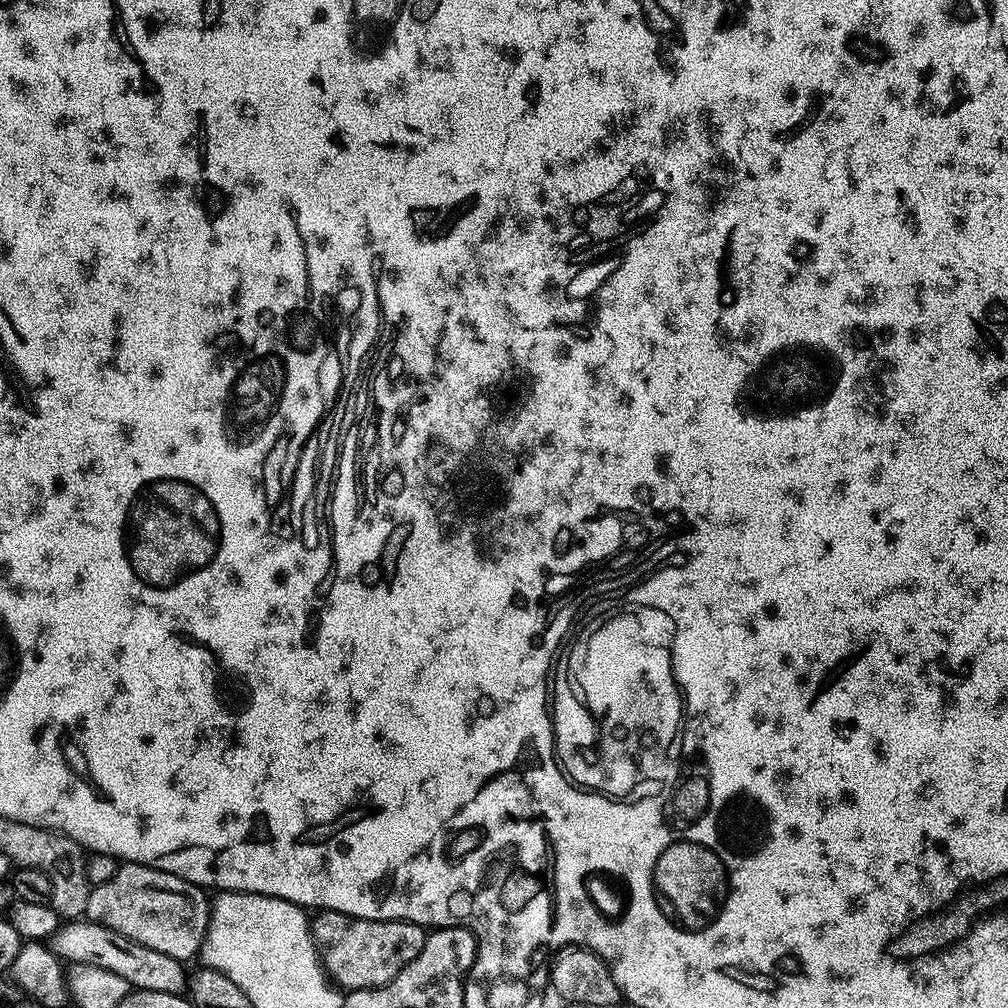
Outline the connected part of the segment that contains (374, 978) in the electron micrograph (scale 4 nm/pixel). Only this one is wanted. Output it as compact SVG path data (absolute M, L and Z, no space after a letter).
M327 910L317 911L311 917L310 929L312 941L316 944L316 951L329 981L344 990L377 988L393 980L410 961L418 958L426 935L425 929L420 925L408 924L404 920L358 920L354 916Z

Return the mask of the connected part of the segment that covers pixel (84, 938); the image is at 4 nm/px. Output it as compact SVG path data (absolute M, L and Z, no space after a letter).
M81 918L61 923L50 937L50 947L61 961L68 964L102 966L102 970L110 970L110 974L126 978L128 985L142 992L154 990L179 996L187 993L190 988L190 976L189 973L184 973L185 965L181 961L170 958L170 954L150 950L150 946L142 946L94 920Z

